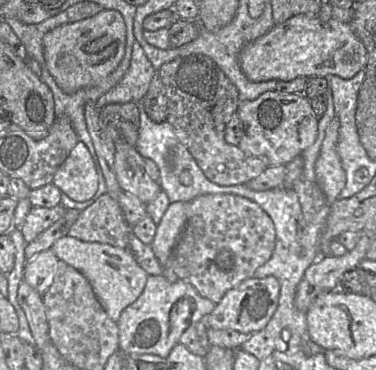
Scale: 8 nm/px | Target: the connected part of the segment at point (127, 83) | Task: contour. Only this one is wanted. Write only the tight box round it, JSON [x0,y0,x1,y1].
[96,41,156,108]

